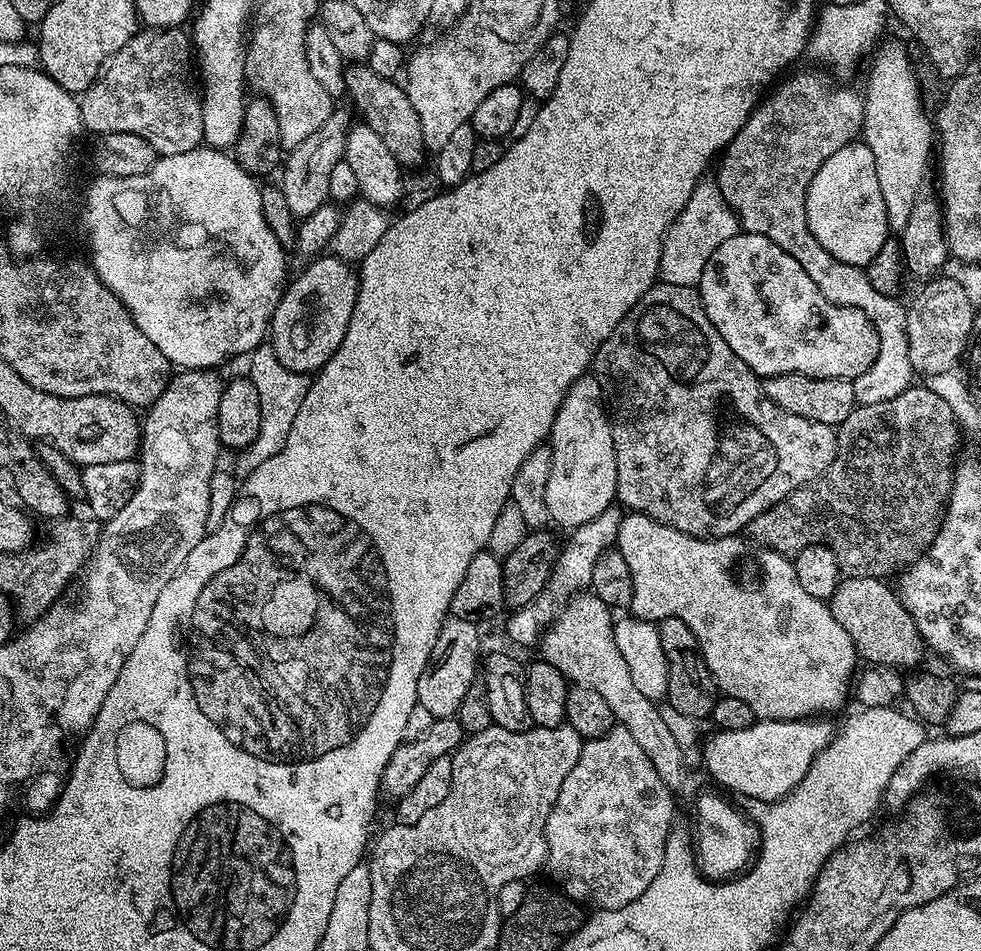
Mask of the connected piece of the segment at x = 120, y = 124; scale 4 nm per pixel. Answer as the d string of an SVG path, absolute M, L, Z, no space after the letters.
M183 27L137 31L122 50L108 59L99 78L79 97L81 125L95 134L138 134L138 138L146 138L160 156L186 154L186 150L204 144L202 96L197 85L196 88L192 85L192 76L194 80L194 45Z

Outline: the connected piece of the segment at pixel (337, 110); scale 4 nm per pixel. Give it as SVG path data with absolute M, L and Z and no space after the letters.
M340 106L333 107L330 118L326 118L326 122L322 122L322 126L318 126L318 130L310 134L310 138L287 153L278 183L282 194L286 194L286 202L297 221L307 220L310 214L314 214L314 210L329 203L330 170L334 170L336 163L344 158L349 127L347 110Z

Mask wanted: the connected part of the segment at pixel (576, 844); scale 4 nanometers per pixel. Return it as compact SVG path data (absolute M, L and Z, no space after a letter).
M613 726L608 733L602 734L601 737L585 739L582 750L578 754L578 762L574 762L574 770L570 770L570 774L566 774L566 782L562 782L562 790L558 790L558 798L550 810L550 818L546 818L546 846L548 847L546 872L556 879L555 887L565 896L569 896L571 900L577 902L589 900L593 904L591 907L596 910L621 908L637 900L642 893L649 891L654 878L658 878L658 870L662 870L662 862L666 854L666 838L672 833L674 827L672 796L674 796L673 789L667 788L662 782L662 778L658 778L658 770L654 770L654 766L650 766L650 758L646 758L646 754L638 746L638 742L634 742L630 730Z

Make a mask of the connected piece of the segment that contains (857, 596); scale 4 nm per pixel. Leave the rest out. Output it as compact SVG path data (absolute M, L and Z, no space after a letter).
M850 576L841 579L830 601L834 618L842 625L842 630L850 634L857 657L869 660L869 665L884 666L893 660L900 668L912 668L926 653L924 639L920 637L918 626L900 601L897 589L880 578L858 578Z

